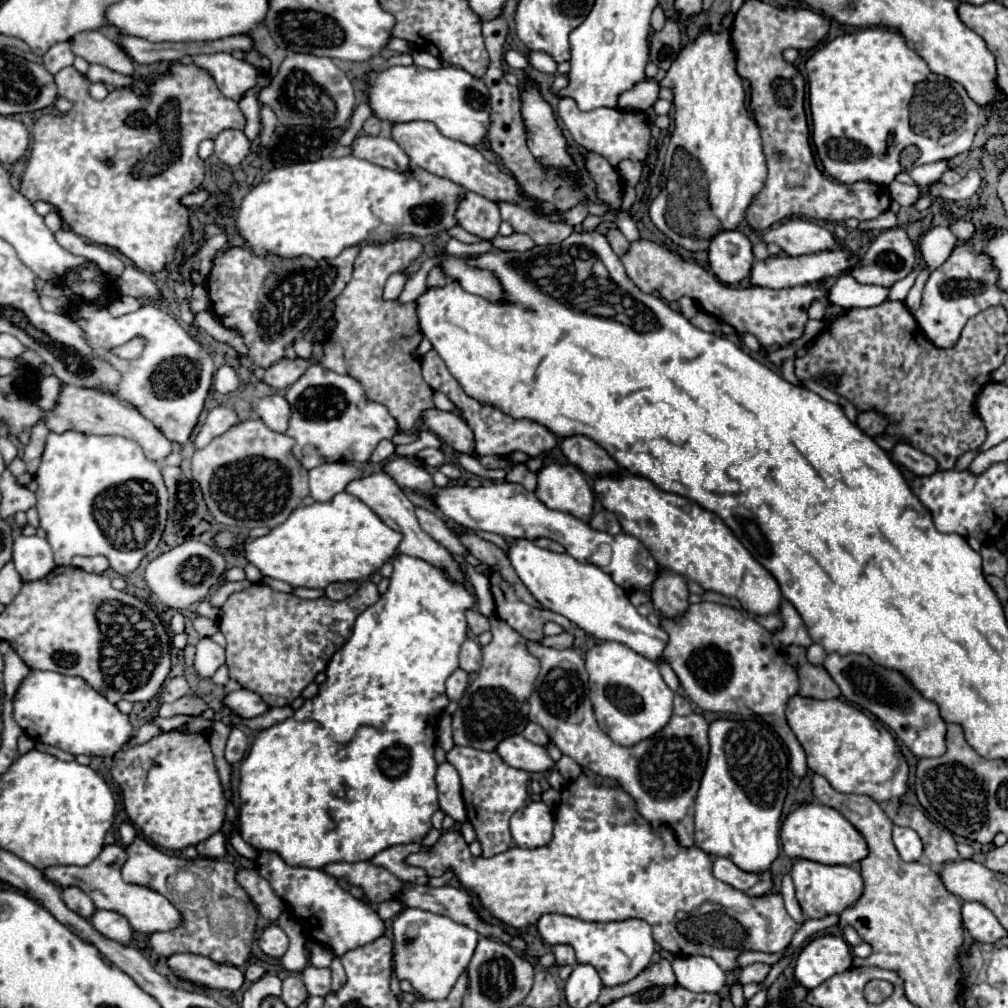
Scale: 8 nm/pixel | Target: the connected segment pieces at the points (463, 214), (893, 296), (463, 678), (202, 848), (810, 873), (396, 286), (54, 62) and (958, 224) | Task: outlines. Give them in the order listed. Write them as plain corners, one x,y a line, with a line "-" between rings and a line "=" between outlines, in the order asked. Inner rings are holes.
466,192
464,200
460,200
460,208
456,208
456,222
466,232
482,240
492,240
498,234
498,226
502,220
500,210
494,202
474,192
=
916,252
916,268
914,268
914,272
912,272
908,278
896,282
896,284
890,288
890,294
888,294
886,300
892,300
892,302
896,302
896,300
898,300
898,302
904,302
904,300
906,300
908,290
912,288
916,276
918,276
918,272
920,272
920,270
918,270
918,262
920,262
920,252
=
458,668
458,670
452,672
452,676
446,680
446,694
448,694
448,698
458,702
460,696
464,694
466,686
468,686
468,672
464,672
464,670
=
216,832
216,834
212,834
208,840
200,842
200,844
196,846
196,850
198,850
198,854
204,856
204,858
222,858
222,856
226,854
226,844
228,844
226,834
=
796,860
790,872
796,888
796,900
802,906
804,916
824,918
828,914
840,914
852,906
862,894
862,876
850,866
824,866
812,860
=
406,272
392,274
384,286
384,300
396,300
402,294
408,280
410,280
410,276
=
68,42
54,44
54,46
44,54
44,66
46,66
46,70
48,70
50,74
60,72
62,68
70,66
72,62
74,62
74,54
72,54
=
956,220
956,222
952,222
950,230
952,230
958,238
962,238
962,240
972,238
974,232
976,232
976,228
974,228
970,222
966,222
966,220

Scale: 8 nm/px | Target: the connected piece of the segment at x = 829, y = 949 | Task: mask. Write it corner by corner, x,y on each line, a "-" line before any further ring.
820,936
808,942
798,954
794,976
802,986
814,990
830,976
848,968
852,968
852,954
844,938

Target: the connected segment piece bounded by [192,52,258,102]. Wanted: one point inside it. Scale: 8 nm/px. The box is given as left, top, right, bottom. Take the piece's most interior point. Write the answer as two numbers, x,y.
234,77

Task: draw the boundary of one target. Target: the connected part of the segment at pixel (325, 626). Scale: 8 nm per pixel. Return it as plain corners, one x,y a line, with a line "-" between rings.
370,580
362,582
352,596
340,602
330,598
302,600
294,594
276,592
264,582
234,592
222,606
218,622
220,632
226,636
230,678
240,682
242,688
256,692
270,708
292,704
348,640
356,616
378,600
378,586

